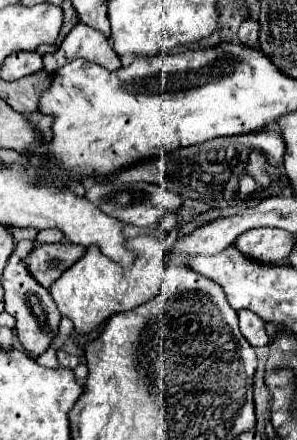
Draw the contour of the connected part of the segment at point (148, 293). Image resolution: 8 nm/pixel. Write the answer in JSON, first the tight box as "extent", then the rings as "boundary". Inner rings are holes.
{"extent":[49,235,165,335],"boundary":[[[139,235],[137,239],[131,239],[131,247],[139,251],[139,259],[135,259],[131,269],[123,269],[119,267],[119,263],[111,263],[111,259],[107,259],[97,247],[89,247],[83,259],[79,259],[73,267],[69,267],[49,287],[49,293],[61,317],[69,317],[77,333],[87,335],[115,313],[129,311],[157,295],[165,271],[165,251],[161,247],[159,237]]]}

